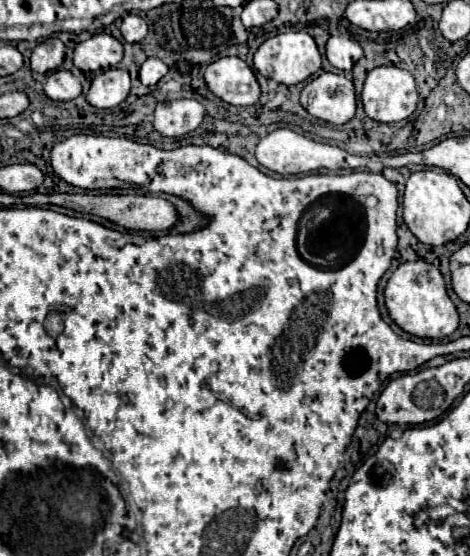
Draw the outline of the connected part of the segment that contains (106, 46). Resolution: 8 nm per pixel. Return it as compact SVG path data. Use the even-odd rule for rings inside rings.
M92 35L79 43L73 53L73 63L83 73L105 71L123 59L123 45L111 35Z

